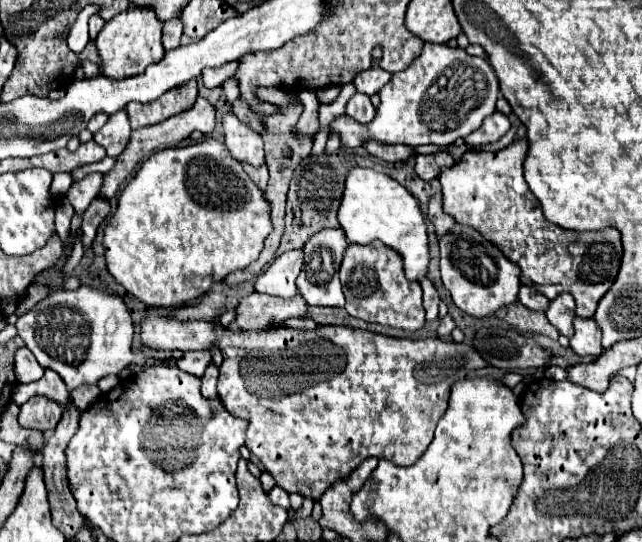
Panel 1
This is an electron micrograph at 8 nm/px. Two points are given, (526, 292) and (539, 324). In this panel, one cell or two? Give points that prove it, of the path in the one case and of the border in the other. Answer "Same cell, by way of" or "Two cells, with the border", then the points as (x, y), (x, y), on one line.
Two cells, with the border (518, 302), (521, 302), (525, 307), (527, 307), (527, 309), (530, 309), (531, 311), (545, 313)

